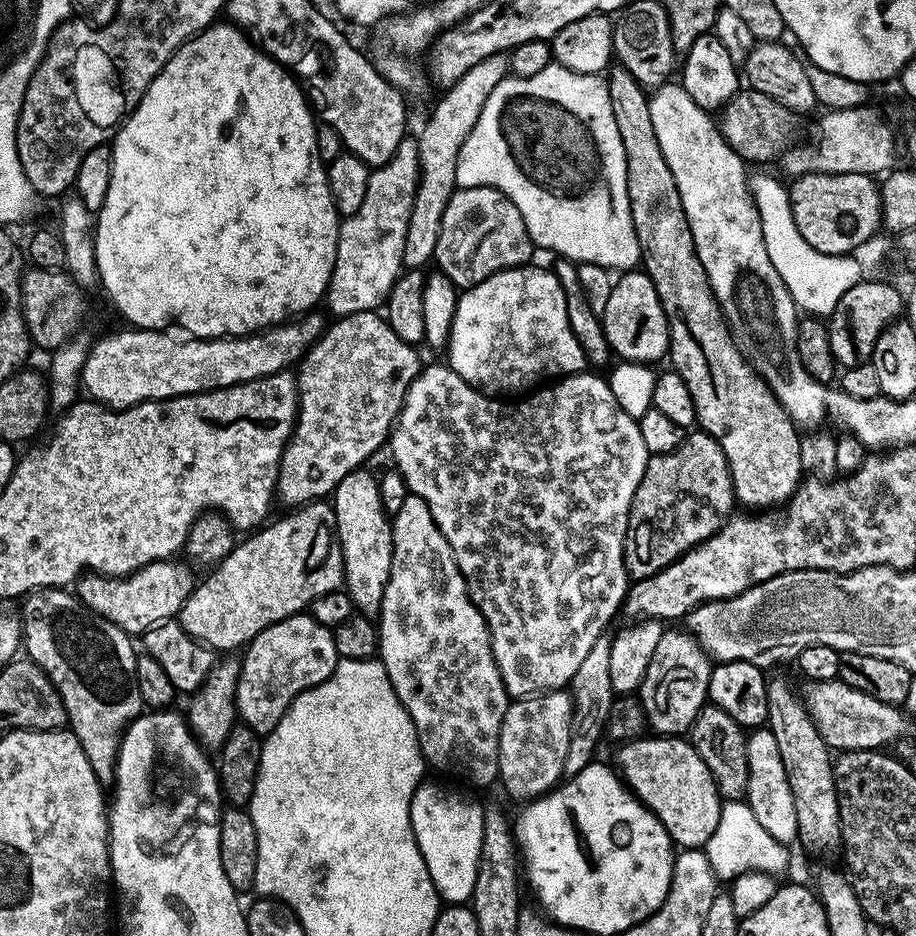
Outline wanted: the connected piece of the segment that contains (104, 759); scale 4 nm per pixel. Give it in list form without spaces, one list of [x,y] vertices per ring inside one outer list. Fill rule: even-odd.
[[[41,588],[25,597],[23,597],[22,605],[24,604],[24,614],[22,613],[23,623],[23,651],[26,653],[27,659],[30,659],[42,668],[48,677],[52,680],[53,686],[58,690],[58,694],[64,703],[64,709],[68,715],[68,724],[70,731],[78,738],[78,742],[82,746],[82,750],[86,750],[86,758],[90,761],[90,766],[94,766],[94,774],[98,777],[101,785],[108,786],[115,781],[116,778],[116,756],[120,753],[120,739],[124,737],[124,732],[129,724],[141,715],[144,703],[138,694],[138,682],[136,681],[136,657],[137,649],[132,649],[133,637],[129,633],[124,632],[118,626],[114,626],[114,622],[110,622],[106,618],[102,618],[94,610],[87,608],[79,595],[70,593],[71,591],[64,588]]]

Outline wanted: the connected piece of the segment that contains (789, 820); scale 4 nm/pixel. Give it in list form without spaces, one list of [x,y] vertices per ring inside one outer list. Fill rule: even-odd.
[[[766,726],[749,731],[747,738],[748,790],[746,803],[750,806],[750,810],[754,810],[754,818],[758,818],[758,823],[770,833],[770,838],[774,838],[782,845],[791,845],[791,840],[795,841],[800,834],[798,830],[798,814],[794,810],[794,794],[790,794],[790,782],[786,778],[786,766],[782,766],[782,754],[778,754],[778,741],[774,739],[774,734]]]

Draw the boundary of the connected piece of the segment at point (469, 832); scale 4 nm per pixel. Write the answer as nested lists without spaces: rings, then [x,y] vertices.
[[[427,780],[417,784],[410,802],[414,838],[426,862],[426,870],[430,870],[430,882],[434,882],[441,901],[468,904],[472,898],[474,882],[478,878],[485,805],[471,800],[466,793],[448,784]]]

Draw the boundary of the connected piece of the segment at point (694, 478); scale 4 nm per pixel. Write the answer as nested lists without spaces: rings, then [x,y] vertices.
[[[692,430],[684,437],[684,441],[674,450],[670,450],[666,454],[658,454],[657,456],[649,455],[648,465],[642,474],[642,482],[638,482],[638,490],[632,499],[632,508],[628,511],[628,529],[624,535],[624,565],[628,571],[629,577],[633,581],[644,580],[647,576],[658,574],[666,566],[670,566],[682,554],[686,554],[694,546],[698,546],[702,541],[708,540],[715,534],[721,526],[733,515],[734,509],[734,493],[732,491],[732,475],[728,469],[728,459],[722,450],[722,446],[718,446],[718,442],[709,436],[703,430]]]

